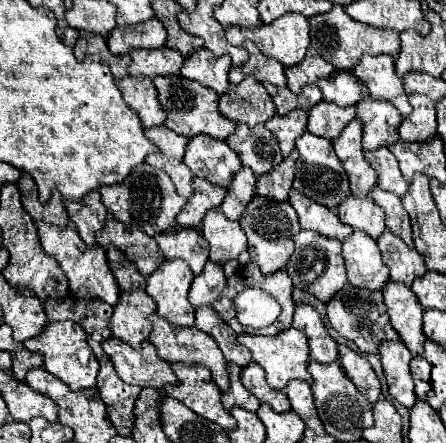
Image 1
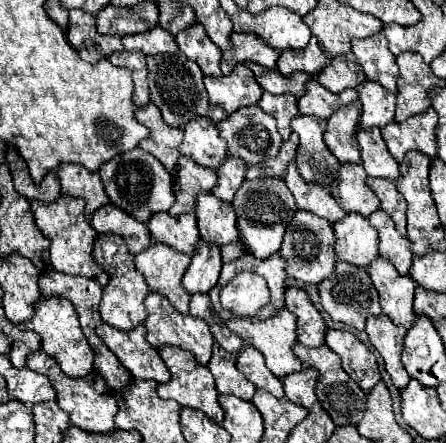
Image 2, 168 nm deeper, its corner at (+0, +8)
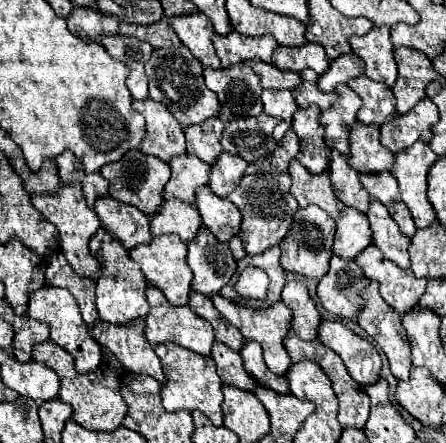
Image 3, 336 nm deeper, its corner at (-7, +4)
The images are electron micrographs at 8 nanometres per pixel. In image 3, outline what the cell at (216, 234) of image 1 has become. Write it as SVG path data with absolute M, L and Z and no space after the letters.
M208 186L200 188L196 192L196 208L202 216L204 226L220 240L220 242L230 242L234 236L240 232L240 210L228 200L216 196Z

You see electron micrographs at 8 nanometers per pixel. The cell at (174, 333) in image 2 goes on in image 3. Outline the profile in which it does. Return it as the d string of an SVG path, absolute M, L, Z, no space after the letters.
M148 286L146 290L146 298L148 298L148 304L150 304L150 314L146 318L146 340L152 344L152 346L158 346L162 342L174 342L174 344L180 344L196 354L202 354L202 356L210 356L210 350L212 350L212 342L214 342L214 328L212 324L208 324L204 318L196 316L196 312L192 312L188 306L172 306L166 296L154 288L154 286Z

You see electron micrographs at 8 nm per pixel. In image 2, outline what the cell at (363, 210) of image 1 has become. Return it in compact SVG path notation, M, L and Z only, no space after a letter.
M341 164L337 178L331 182L331 194L347 212L353 210L367 218L379 208L379 202L367 188L365 178L367 174L361 164Z

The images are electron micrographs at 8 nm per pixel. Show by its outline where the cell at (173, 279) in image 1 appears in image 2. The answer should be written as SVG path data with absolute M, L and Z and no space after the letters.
M157 242L135 256L135 266L143 274L149 290L163 294L181 314L189 314L189 294L181 284L189 260L191 256Z

